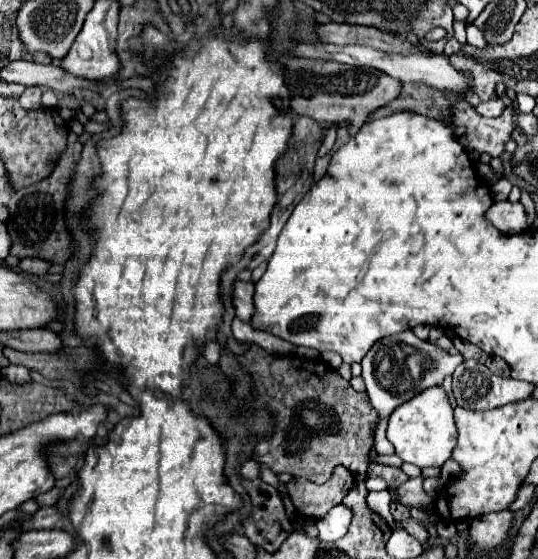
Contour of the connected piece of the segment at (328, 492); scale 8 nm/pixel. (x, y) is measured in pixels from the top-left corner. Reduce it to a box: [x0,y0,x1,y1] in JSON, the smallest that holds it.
[287,467,353,519]

